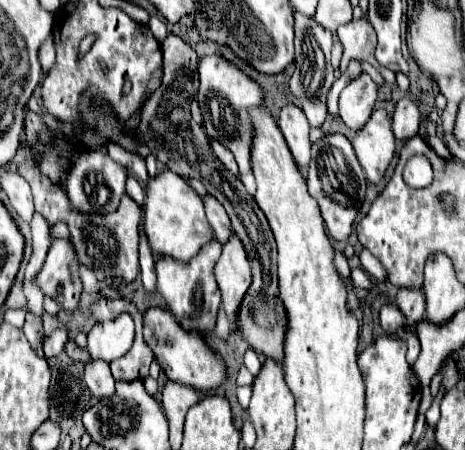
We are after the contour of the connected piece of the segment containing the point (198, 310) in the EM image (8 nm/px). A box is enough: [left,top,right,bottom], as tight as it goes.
[155,240,221,336]

